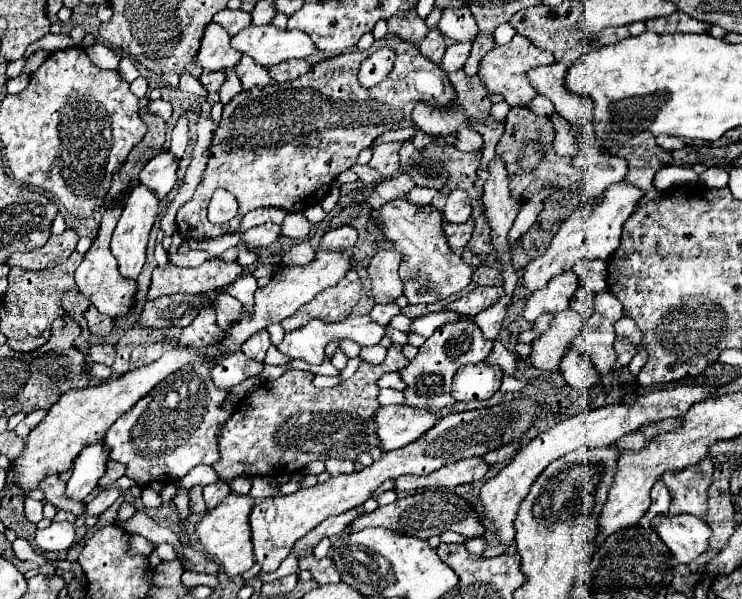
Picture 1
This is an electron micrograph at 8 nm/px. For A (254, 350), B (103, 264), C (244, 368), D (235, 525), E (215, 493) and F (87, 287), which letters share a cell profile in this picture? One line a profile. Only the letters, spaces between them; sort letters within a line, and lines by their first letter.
A
B F
C
D
E

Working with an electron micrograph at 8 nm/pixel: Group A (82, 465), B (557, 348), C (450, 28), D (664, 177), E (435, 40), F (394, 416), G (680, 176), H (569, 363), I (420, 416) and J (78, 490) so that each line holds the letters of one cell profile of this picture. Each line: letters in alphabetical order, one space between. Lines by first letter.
A J
B
C
D G
E
F I
H

